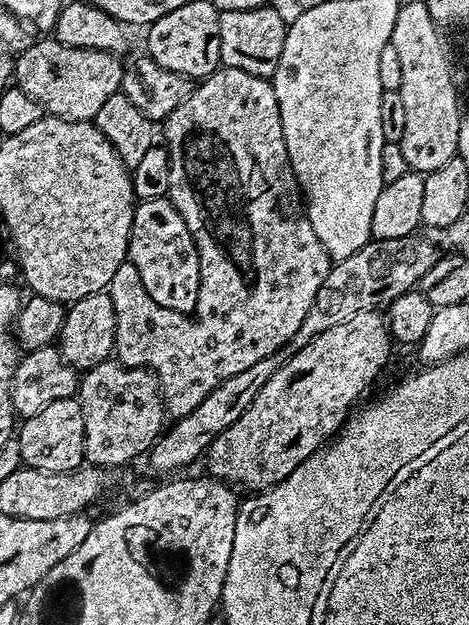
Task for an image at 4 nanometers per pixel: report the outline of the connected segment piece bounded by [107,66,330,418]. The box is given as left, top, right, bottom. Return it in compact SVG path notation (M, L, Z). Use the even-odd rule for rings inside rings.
M223 66L217 68L211 76L203 77L195 85L193 92L163 121L162 140L168 149L168 157L170 158L170 190L167 198L172 200L174 206L181 212L181 216L192 232L196 241L196 248L200 253L201 286L194 315L164 309L157 302L150 300L146 290L140 285L138 270L129 262L118 266L112 283L107 289L107 294L111 300L116 301L115 359L127 368L151 370L160 385L167 415L172 418L179 418L190 414L190 410L194 410L198 406L198 402L202 402L202 398L206 398L206 394L210 394L210 390L214 390L219 384L226 382L226 378L241 373L242 370L246 370L247 367L261 361L262 358L279 353L280 347L288 339L294 337L295 331L302 325L303 318L309 313L319 287L327 278L330 269L330 257L328 251L322 246L318 234L314 234L314 226L310 222L306 205L302 199L300 183L297 182L292 169L292 159L288 157L286 138L282 134L282 114L278 110L278 98L272 89L271 79L246 74L246 70L234 70Z

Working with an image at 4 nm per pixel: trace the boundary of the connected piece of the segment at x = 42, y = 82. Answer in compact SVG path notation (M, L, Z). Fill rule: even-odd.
M37 38L26 51L19 53L14 60L14 84L30 98L40 104L49 116L60 116L64 120L95 121L98 110L110 94L121 91L125 65L120 64L121 57L114 52L62 46L54 38Z

